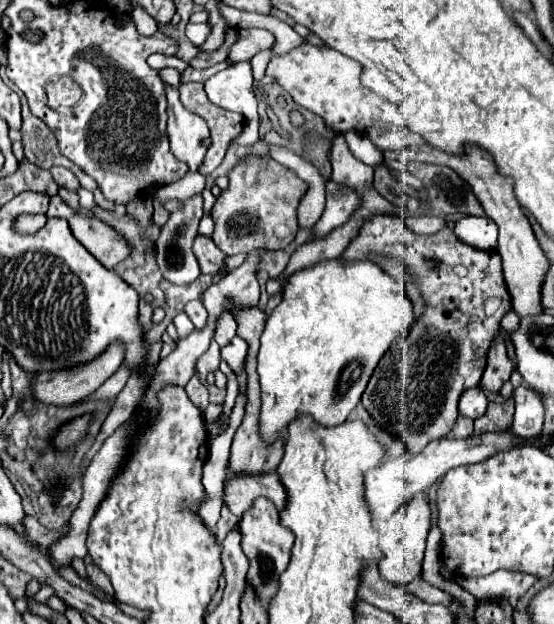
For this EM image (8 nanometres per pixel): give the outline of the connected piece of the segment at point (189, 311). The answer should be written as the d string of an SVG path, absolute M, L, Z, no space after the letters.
M193 300L193 302L187 302L185 306L185 314L189 316L189 320L193 322L195 330L203 330L207 326L207 310L203 306L201 300Z

